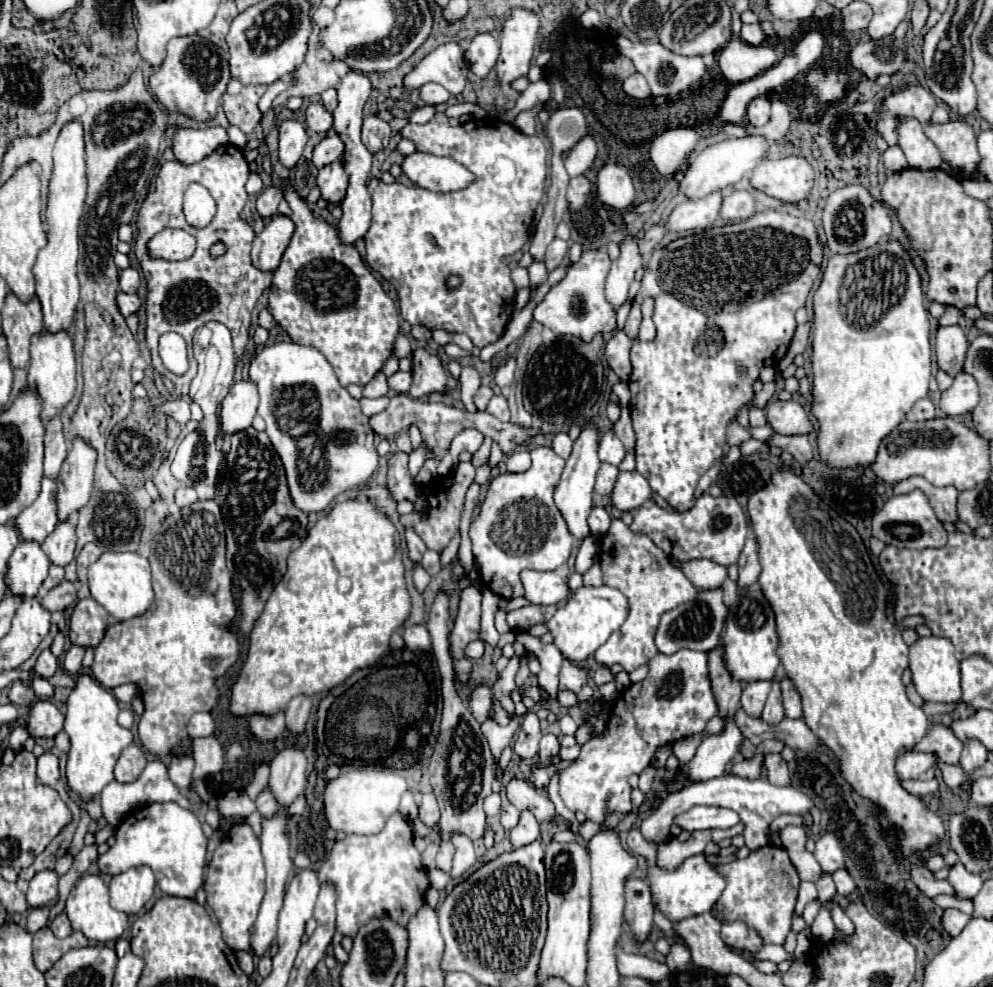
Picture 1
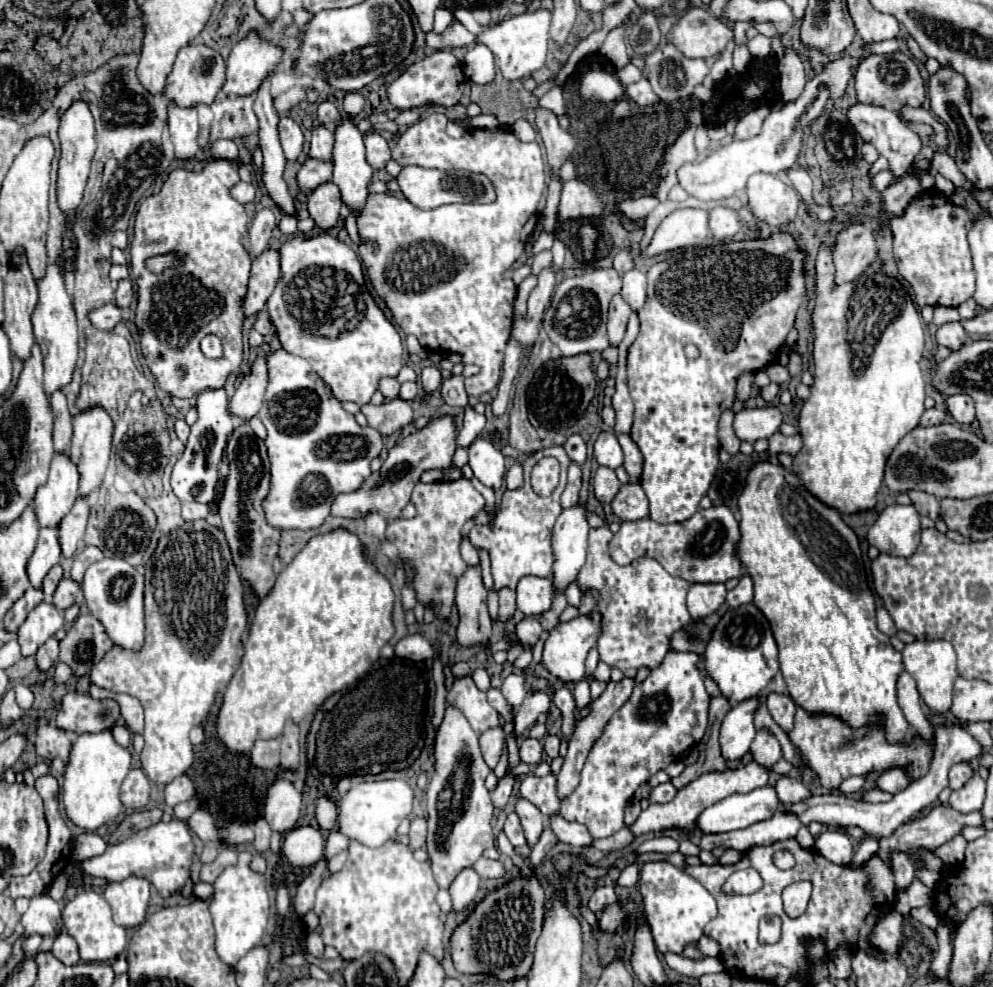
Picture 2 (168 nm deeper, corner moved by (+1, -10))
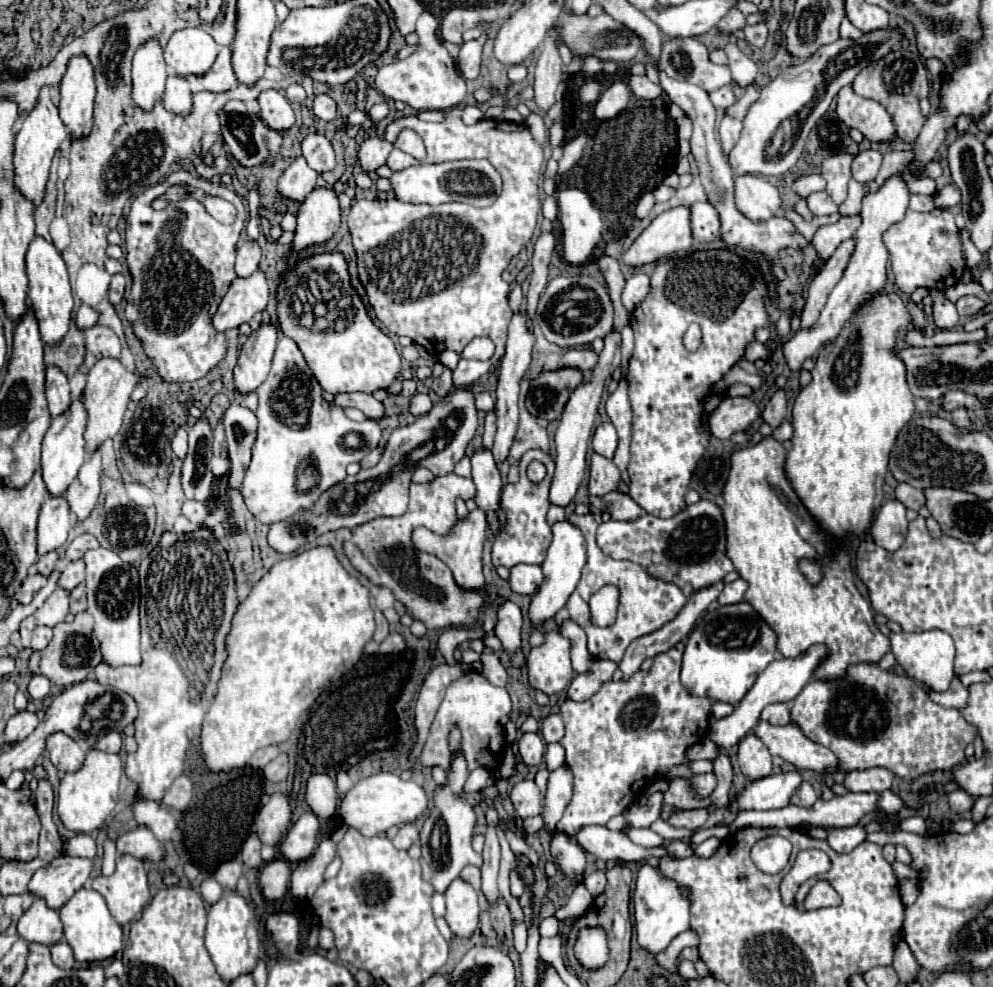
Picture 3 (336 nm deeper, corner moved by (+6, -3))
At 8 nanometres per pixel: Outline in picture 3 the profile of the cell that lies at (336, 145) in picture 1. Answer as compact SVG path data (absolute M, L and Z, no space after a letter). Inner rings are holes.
M300 156L280 176L278 192L288 200L304 202L306 196L316 188L316 180L318 180L318 174Z

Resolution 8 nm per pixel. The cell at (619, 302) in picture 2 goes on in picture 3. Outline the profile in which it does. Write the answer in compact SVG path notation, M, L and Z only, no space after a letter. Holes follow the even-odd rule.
M610 332L606 334L604 338L604 350L600 354L600 360L596 364L596 368L592 370L592 378L586 382L586 384L580 384L564 412L562 412L562 418L560 418L560 424L556 428L556 472L554 472L554 478L552 478L552 484L550 484L550 492L548 492L548 500L550 504L554 506L562 506L566 508L580 482L584 480L584 472L586 472L586 452L588 452L588 440L590 440L590 434L592 434L592 426L594 426L594 418L598 414L598 402L602 398L602 390L604 390L604 384L606 384L606 378L610 378L610 374L620 366L620 334L618 332Z

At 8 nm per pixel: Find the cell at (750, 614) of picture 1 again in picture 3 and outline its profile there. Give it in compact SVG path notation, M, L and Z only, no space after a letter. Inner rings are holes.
M748 602L722 606L714 612L706 612L700 626L696 624L690 632L680 682L692 696L738 704L756 682L756 676L772 662L774 654L776 634Z

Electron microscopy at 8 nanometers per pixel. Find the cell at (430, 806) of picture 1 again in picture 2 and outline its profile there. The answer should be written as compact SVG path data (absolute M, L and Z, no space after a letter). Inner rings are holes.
M413 817L409 837L411 837L411 841L409 841L411 851L425 847L425 837L427 837L427 819L425 817Z

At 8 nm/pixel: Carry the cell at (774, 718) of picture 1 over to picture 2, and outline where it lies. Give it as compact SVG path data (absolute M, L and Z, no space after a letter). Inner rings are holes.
M757 731L755 739L751 743L751 755L757 763L771 769L771 765L781 757L781 745L773 733Z

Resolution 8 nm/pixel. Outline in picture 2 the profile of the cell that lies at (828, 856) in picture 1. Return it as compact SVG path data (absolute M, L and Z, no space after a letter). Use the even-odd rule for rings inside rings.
M823 831L815 839L813 849L835 865L849 865L855 851L849 835L845 835L843 831Z

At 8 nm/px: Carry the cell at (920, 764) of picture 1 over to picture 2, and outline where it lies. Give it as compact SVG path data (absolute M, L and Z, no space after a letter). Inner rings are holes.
M893 767L893 769L883 771L883 773L877 777L877 787L883 789L883 791L889 791L889 793L897 793L897 791L909 787L909 777L907 777L905 769Z

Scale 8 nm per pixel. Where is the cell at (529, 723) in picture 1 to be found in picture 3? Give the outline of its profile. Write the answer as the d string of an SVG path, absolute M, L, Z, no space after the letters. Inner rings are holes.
M538 732L524 734L518 742L518 752L526 766L540 766L544 762L544 750L546 750L546 742Z

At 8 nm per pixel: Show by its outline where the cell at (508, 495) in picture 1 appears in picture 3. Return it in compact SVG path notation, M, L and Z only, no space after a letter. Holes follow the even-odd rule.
M528 450L520 460L520 480L516 484L506 484L502 490L502 504L500 504L500 518L504 518L504 526L492 544L492 562L494 566L512 568L514 564L542 564L546 558L546 550L552 542L552 530L546 522L548 512L548 486L554 474L554 460L550 454L542 450ZM532 460L538 460L546 466L546 476L542 482L530 482L526 476L526 468Z

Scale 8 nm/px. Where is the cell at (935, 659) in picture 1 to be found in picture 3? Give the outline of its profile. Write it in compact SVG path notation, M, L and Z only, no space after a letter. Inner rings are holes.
M924 630L924 632L898 632L898 634L890 634L890 646L892 646L892 654L896 658L896 662L904 668L904 672L922 682L924 686L936 690L936 692L944 692L950 686L950 680L954 678L954 642L952 638L944 632L944 630Z

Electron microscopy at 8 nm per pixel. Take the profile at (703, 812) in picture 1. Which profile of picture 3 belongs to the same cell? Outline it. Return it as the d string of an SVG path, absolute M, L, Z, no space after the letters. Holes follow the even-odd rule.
M780 772L762 780L756 780L744 788L744 792L730 802L730 810L776 810L790 804L790 798L802 784L802 774L794 772Z

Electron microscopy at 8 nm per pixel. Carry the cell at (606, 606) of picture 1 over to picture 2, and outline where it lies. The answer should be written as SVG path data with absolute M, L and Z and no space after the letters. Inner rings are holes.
M593 609L589 615L577 615L571 621L557 623L545 641L545 651L543 651L543 663L545 667L559 679L563 681L581 681L585 675L585 657L589 649L595 647L597 637L603 633L603 615Z

